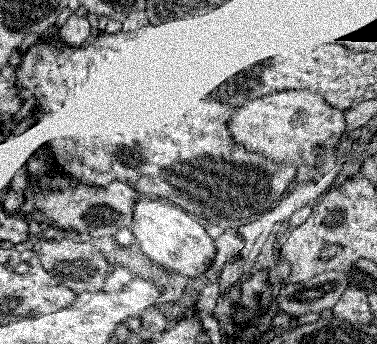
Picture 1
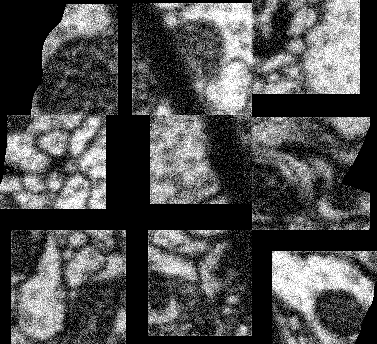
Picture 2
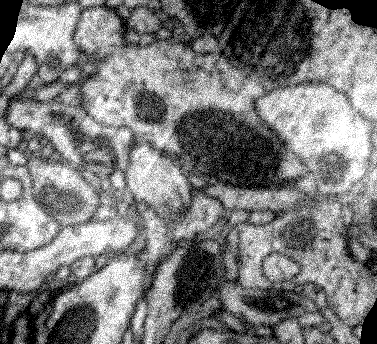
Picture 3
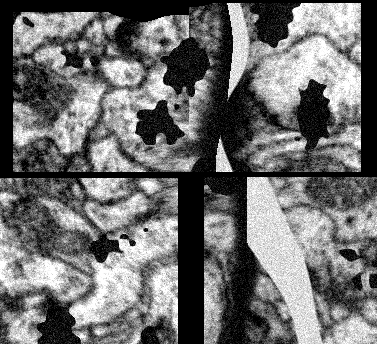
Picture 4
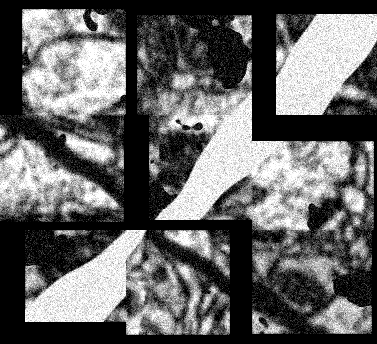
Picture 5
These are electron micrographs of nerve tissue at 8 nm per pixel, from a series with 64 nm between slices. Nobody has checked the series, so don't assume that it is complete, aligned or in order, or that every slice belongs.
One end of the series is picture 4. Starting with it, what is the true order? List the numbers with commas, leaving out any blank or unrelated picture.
4, 2, 3, 1, 5

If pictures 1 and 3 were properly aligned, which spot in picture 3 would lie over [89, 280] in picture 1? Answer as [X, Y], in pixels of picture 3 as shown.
[71, 217]

